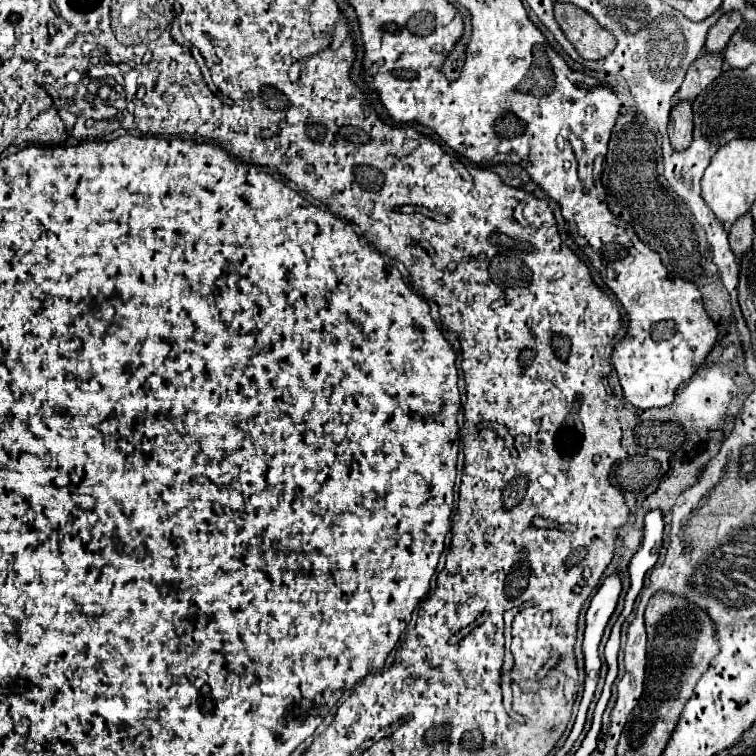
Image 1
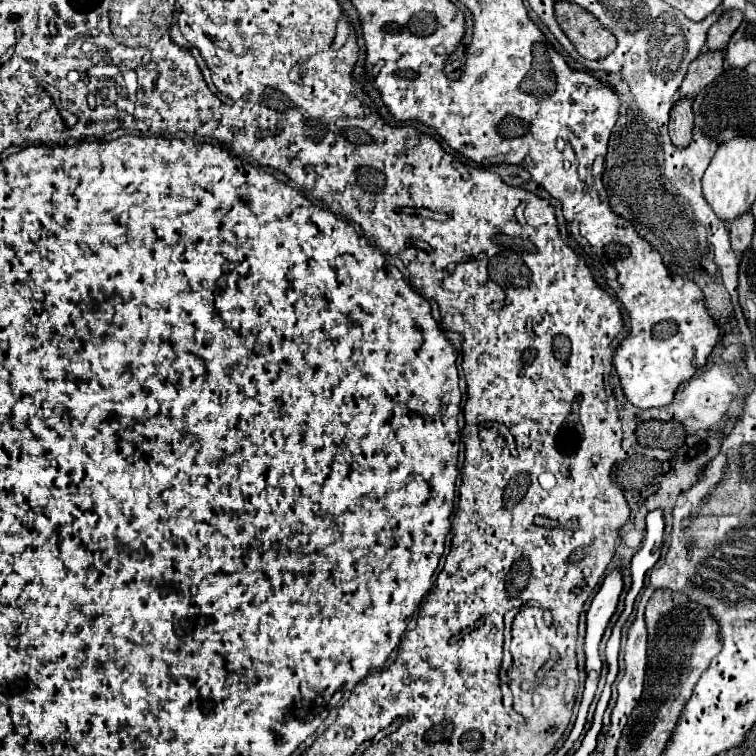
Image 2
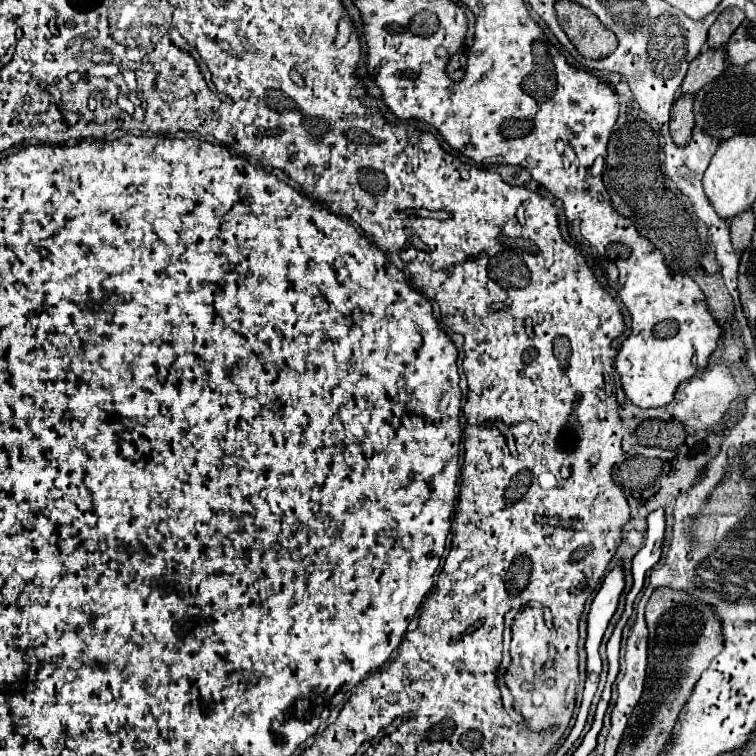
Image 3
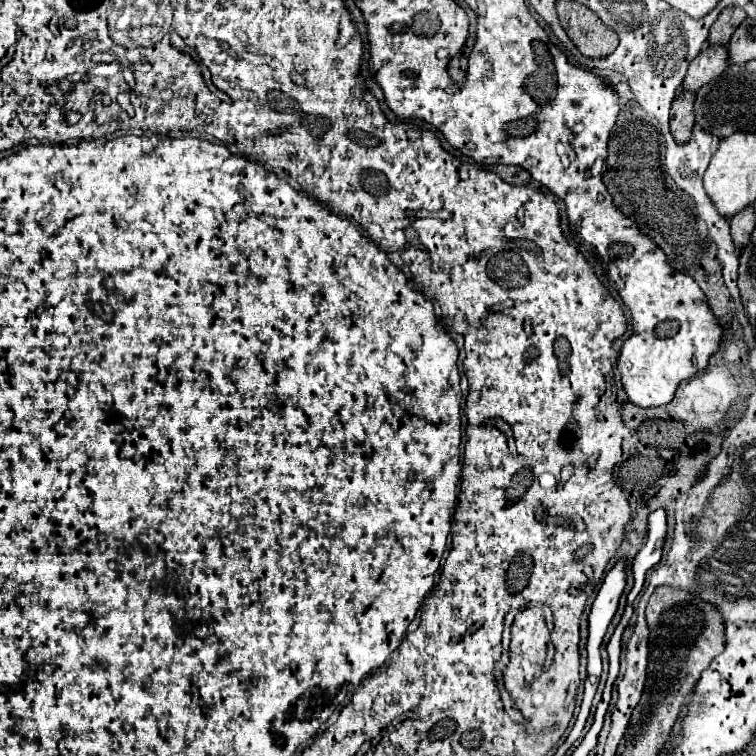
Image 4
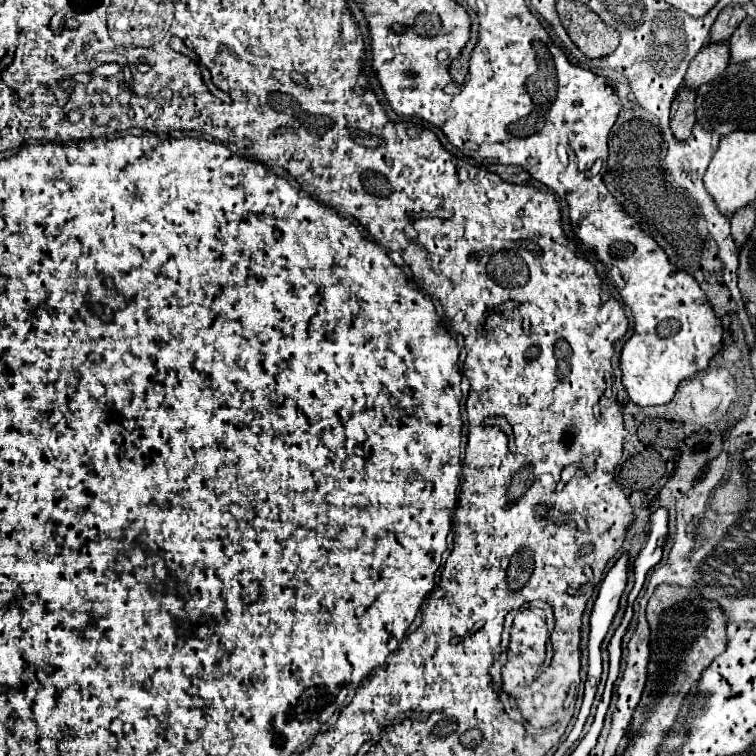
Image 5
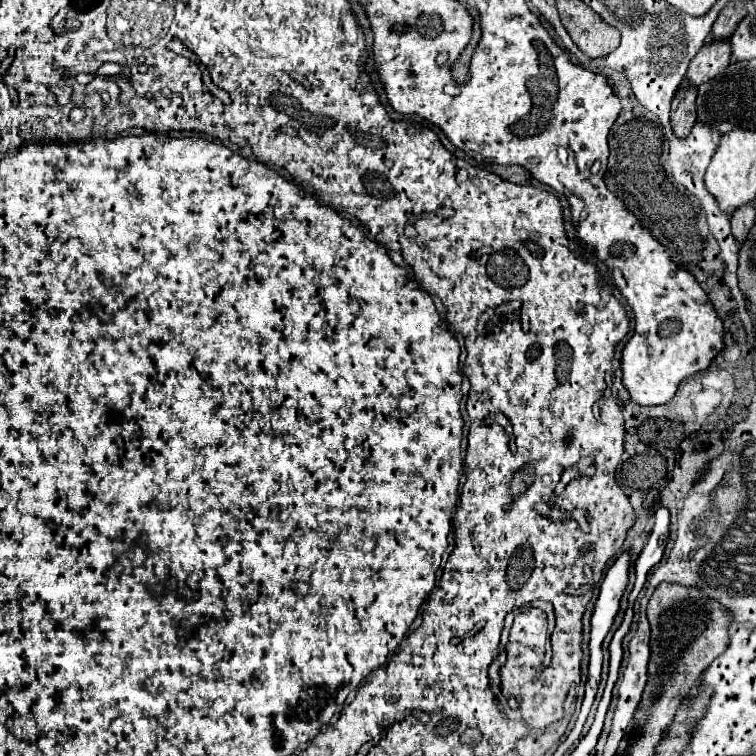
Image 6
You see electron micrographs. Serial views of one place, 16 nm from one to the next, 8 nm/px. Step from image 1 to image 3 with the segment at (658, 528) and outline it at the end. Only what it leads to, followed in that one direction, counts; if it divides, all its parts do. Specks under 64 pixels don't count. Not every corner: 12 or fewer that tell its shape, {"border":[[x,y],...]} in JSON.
{"border":[[664,510],[650,512],[644,544],[632,558],[632,590],[624,614],[662,554]]}

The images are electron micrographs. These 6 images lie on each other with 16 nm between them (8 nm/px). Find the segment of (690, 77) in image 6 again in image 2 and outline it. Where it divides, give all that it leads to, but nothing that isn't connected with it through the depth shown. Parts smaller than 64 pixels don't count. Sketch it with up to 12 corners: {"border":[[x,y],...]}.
{"border":[[702,52],[678,98],[694,98],[722,74],[724,52]]}

